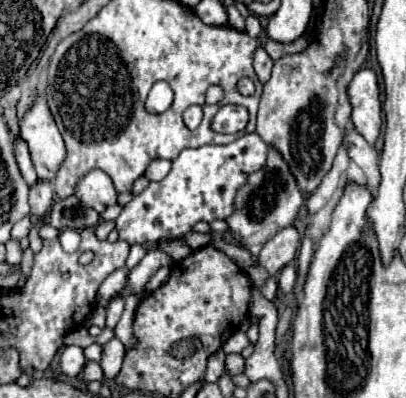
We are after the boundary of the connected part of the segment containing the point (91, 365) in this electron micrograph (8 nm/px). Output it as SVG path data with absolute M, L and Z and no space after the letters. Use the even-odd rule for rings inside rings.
M87 362L83 368L83 380L93 382L93 380L103 380L103 370L97 362Z

